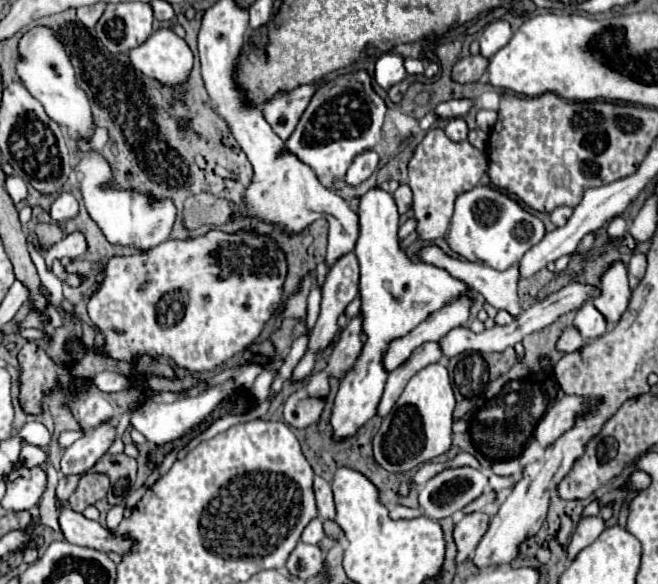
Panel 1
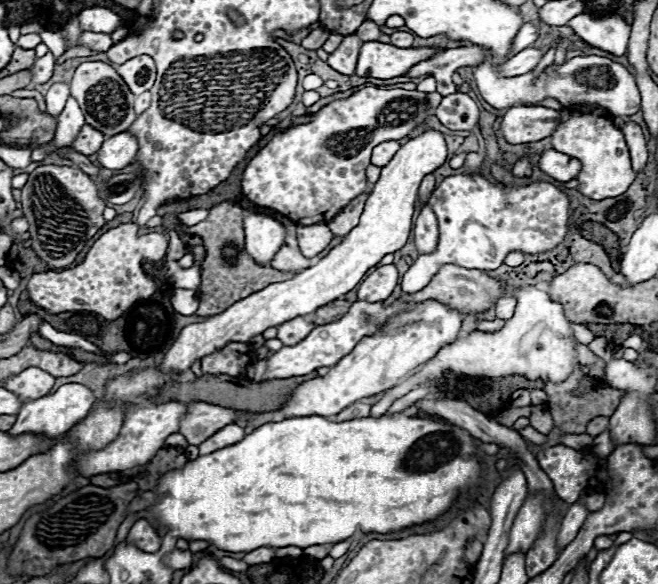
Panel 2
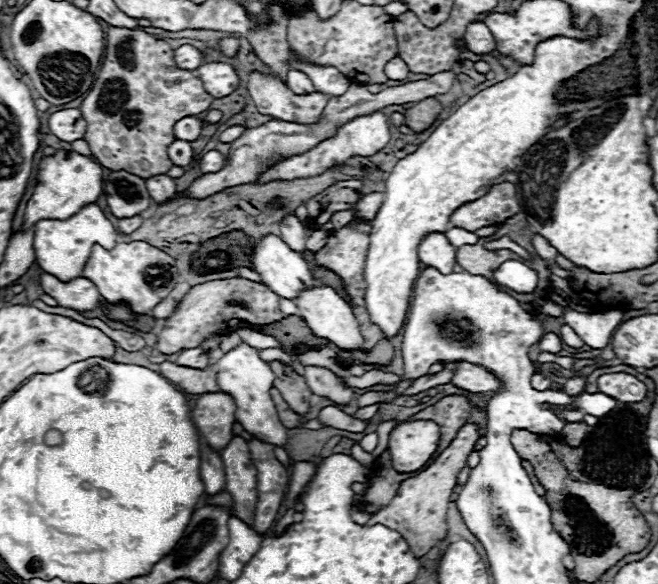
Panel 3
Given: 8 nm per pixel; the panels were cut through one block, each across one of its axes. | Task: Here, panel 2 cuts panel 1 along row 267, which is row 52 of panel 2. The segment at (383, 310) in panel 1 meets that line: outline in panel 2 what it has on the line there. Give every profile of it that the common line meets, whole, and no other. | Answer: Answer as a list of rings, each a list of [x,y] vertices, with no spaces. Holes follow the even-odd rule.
[[[370,40],[360,48],[356,74],[382,80],[396,78],[436,52],[438,48],[398,48],[392,44]]]

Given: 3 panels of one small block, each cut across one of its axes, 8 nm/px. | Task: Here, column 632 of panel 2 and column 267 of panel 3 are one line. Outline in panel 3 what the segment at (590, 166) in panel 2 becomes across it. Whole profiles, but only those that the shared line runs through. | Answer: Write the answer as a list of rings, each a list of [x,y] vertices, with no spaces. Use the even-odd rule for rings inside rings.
[[[374,112],[368,116],[360,116],[354,118],[352,122],[344,124],[342,128],[338,128],[338,134],[320,142],[316,148],[312,148],[310,152],[302,154],[302,156],[292,156],[284,162],[278,162],[278,166],[272,166],[268,172],[264,172],[258,182],[268,182],[268,180],[294,180],[294,178],[302,178],[302,176],[318,176],[324,170],[328,170],[330,166],[336,164],[344,164],[350,156],[372,156],[378,150],[382,150],[390,140],[390,126],[388,126],[388,118],[382,112]]]

